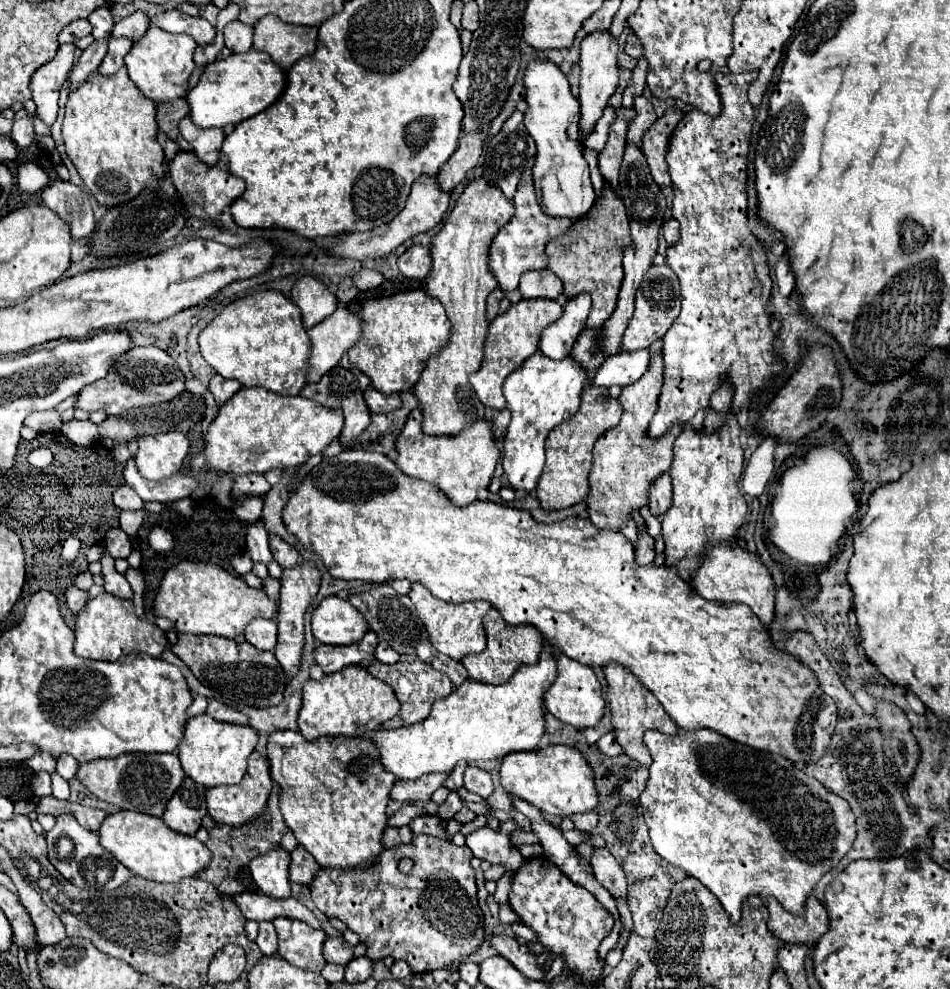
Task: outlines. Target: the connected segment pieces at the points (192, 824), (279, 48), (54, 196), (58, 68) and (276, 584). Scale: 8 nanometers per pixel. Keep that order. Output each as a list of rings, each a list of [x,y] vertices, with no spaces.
[[[189,776],[183,778],[183,784],[175,790],[163,812],[165,824],[179,834],[193,836],[199,830],[203,816],[207,814],[205,790],[207,788],[203,788]]]
[[[265,16],[255,26],[253,48],[271,54],[281,68],[289,70],[299,58],[315,52],[317,32],[315,26],[293,26],[275,16]]]
[[[55,180],[43,190],[41,198],[47,208],[51,208],[55,214],[61,216],[61,220],[69,224],[73,240],[87,238],[93,232],[95,218],[89,194],[83,192],[79,186],[65,180]]]
[[[61,44],[55,58],[41,66],[31,78],[31,92],[37,104],[37,116],[49,126],[57,118],[59,90],[65,84],[69,70],[73,68],[73,54],[75,54],[73,44]]]
[[[267,576],[267,578],[263,580],[263,590],[265,590],[267,596],[269,596],[271,600],[275,600],[275,602],[277,602],[277,598],[279,598],[279,588],[281,588],[281,582],[279,582],[277,578]]]

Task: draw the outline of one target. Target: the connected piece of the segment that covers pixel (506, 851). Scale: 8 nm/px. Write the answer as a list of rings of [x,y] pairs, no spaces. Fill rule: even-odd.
[[[514,821],[503,823],[499,832],[483,826],[467,836],[467,848],[473,852],[475,858],[487,860],[489,864],[501,864],[505,866],[503,874],[511,874],[523,864],[521,852],[513,848],[509,840],[509,834],[519,829]]]

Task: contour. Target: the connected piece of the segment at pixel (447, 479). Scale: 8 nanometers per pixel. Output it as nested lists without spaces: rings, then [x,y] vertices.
[[[415,408],[409,414],[407,424],[395,442],[399,452],[397,456],[399,468],[407,476],[439,486],[447,494],[447,498],[459,506],[467,506],[469,502],[475,502],[479,488],[489,486],[495,466],[501,458],[501,450],[493,438],[493,424],[489,420],[479,420],[465,426],[461,432],[453,436],[443,436],[443,434],[431,436],[431,434],[423,434],[421,420],[423,414],[419,408]]]

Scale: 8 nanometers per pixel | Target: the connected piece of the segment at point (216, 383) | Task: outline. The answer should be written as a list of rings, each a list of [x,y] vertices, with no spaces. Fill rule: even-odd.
[[[213,374],[207,388],[209,388],[209,392],[215,396],[215,400],[219,404],[225,404],[241,388],[241,384],[237,380],[227,380],[227,378],[221,378],[219,374]]]

